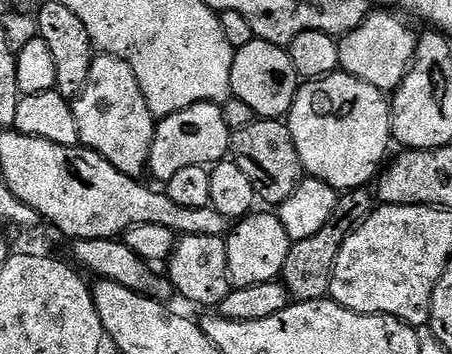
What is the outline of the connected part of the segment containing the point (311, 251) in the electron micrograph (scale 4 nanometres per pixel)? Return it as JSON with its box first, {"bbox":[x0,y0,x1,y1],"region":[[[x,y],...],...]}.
{"bbox":[279,190,375,302],"region":[[[365,190],[346,191],[337,201],[333,220],[327,222],[327,226],[323,226],[323,230],[319,230],[319,234],[306,240],[298,240],[290,247],[287,262],[283,266],[279,280],[285,285],[294,301],[311,302],[312,300],[323,300],[329,296],[335,258],[339,254],[343,242],[354,228],[358,228],[373,213],[375,200],[370,193],[370,197],[367,193],[368,191]]]}

